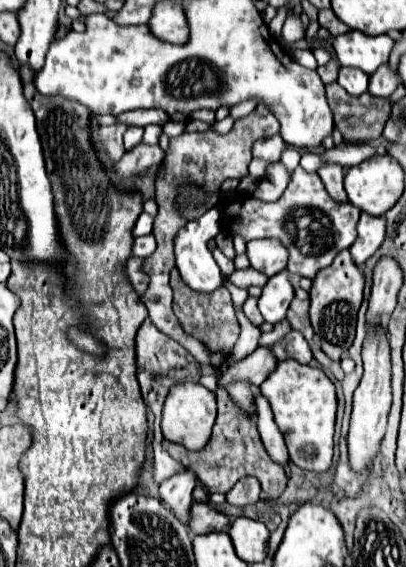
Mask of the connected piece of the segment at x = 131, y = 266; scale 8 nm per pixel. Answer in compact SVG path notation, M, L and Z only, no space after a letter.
M130 258L126 262L126 272L124 272L138 296L144 296L148 284L150 284L150 278L148 278L146 270L142 268L142 264L144 264L144 258Z

